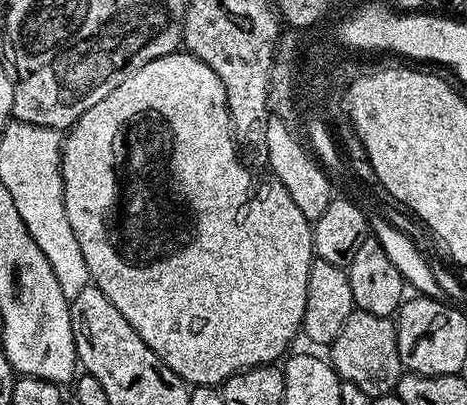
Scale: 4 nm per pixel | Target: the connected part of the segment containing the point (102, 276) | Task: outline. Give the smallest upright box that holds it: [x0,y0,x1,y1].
[59,52,315,388]

